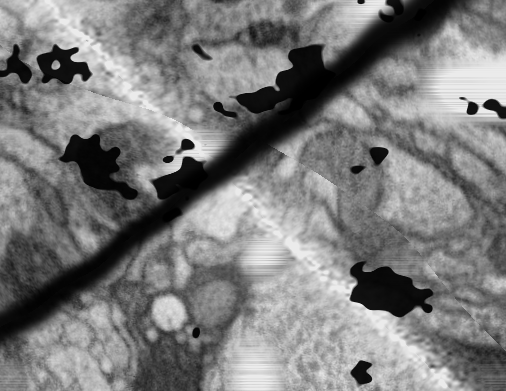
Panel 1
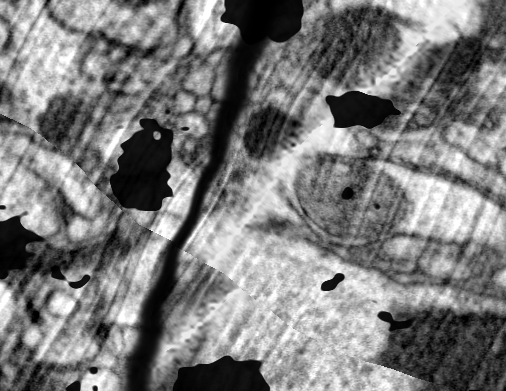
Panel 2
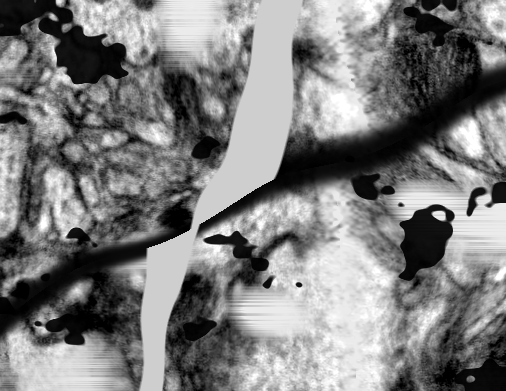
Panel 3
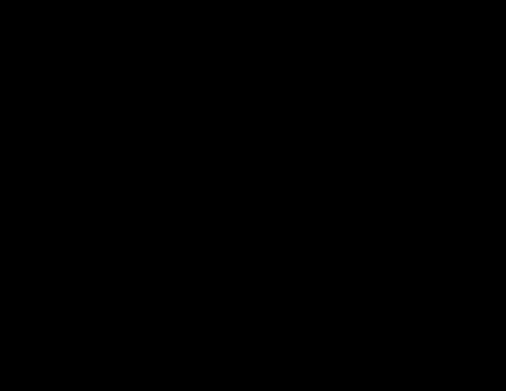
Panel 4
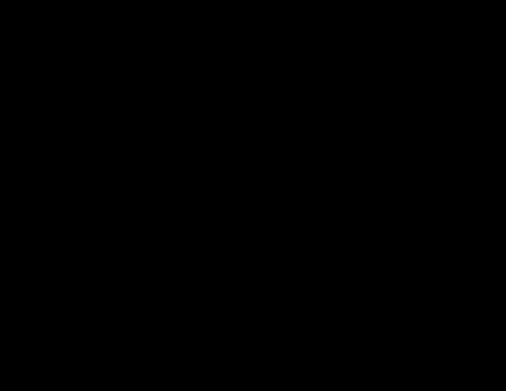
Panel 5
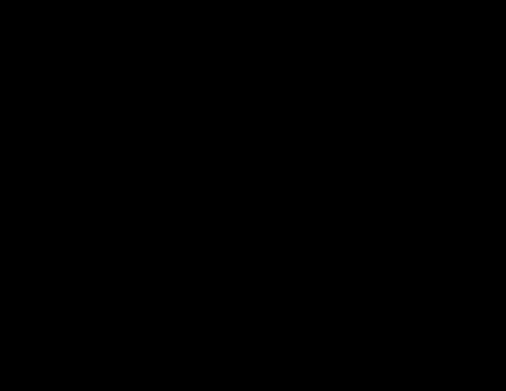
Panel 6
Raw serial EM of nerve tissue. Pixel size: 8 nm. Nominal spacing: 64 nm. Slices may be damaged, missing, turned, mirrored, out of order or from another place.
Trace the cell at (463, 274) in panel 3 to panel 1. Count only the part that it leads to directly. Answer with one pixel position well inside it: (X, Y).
(439, 263)

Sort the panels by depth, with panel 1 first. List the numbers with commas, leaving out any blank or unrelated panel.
1, 2, 3

